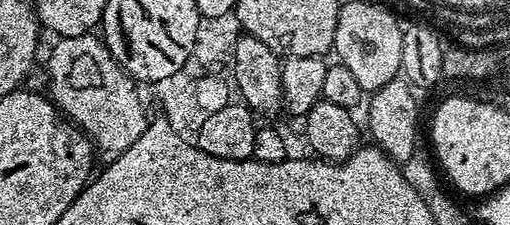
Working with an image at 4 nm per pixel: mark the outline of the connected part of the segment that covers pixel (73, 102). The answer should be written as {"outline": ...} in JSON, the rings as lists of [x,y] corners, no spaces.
{"outline":[[[94,33],[59,38],[47,58],[47,78],[51,81],[49,97],[60,111],[88,138],[100,163],[117,160],[125,148],[145,132],[149,116],[137,98],[137,83],[117,64],[102,37]]]}

